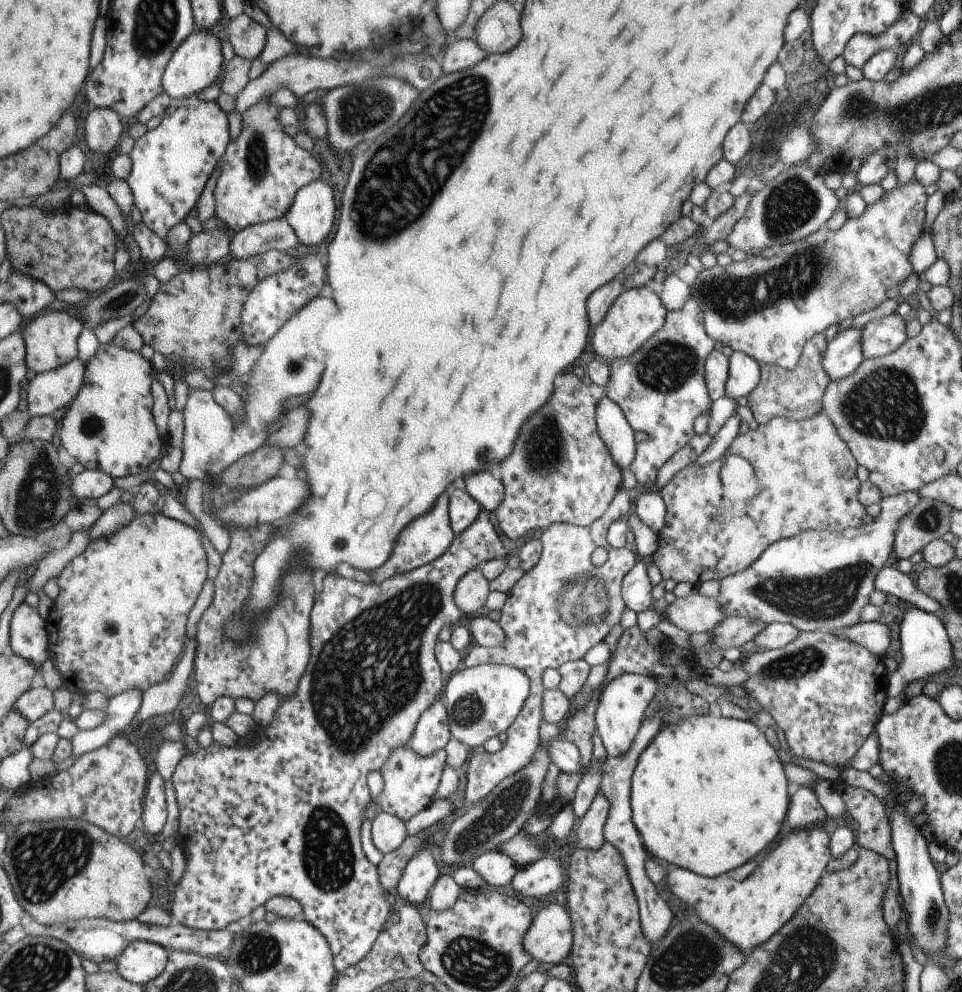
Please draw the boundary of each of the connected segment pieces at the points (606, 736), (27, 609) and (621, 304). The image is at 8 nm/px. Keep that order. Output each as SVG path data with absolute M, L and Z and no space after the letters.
M637 673L620 674L599 688L595 696L594 725L607 757L619 756L628 751L657 690L658 684L649 675Z
M22 602L14 610L8 650L32 660L41 672L44 662L52 658L46 619L41 618L37 607Z
M644 285L622 290L612 300L600 323L592 328L591 346L596 356L605 361L629 356L661 328L666 311L660 298Z

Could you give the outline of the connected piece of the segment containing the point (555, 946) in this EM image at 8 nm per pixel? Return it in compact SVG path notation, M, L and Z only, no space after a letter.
M561 899L541 908L534 918L534 926L526 932L525 948L532 958L543 964L554 965L568 959L572 945L571 921Z

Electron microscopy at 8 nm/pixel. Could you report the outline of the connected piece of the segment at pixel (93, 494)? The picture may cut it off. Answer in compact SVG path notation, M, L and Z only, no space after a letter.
M84 469L70 480L70 489L79 502L85 498L99 500L101 496L109 494L113 486L115 480L109 473L93 469Z

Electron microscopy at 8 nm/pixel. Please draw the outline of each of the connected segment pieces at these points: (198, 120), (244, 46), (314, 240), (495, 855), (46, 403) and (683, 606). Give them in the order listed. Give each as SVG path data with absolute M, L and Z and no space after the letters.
M194 95L183 99L172 99L160 125L135 141L134 148L129 153L132 156L132 173L127 181L132 188L134 204L140 211L142 220L155 234L165 239L173 228L185 220L191 208L195 208L211 172L223 158L230 141L229 118L221 110L221 106L216 100L205 101Z
M245 13L230 21L227 36L235 54L251 61L259 57L268 41L265 25Z
M320 180L303 187L286 214L286 219L305 249L317 248L331 239L335 218L335 190Z
M501 850L481 854L471 867L491 887L510 890L511 881L518 873L518 864Z
M73 359L54 371L39 373L27 384L26 399L32 417L49 416L73 402L86 383L86 362Z
M699 594L675 597L671 603L667 603L664 611L667 622L687 633L707 632L725 617L727 615L722 612L716 598L708 599Z

